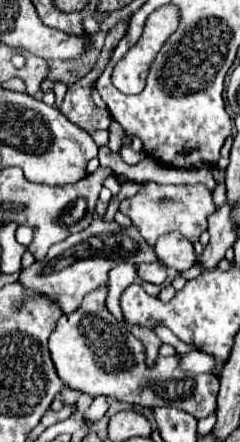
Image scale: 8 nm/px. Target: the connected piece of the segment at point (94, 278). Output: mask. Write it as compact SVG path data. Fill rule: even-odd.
M96 216L86 230L78 234L70 234L70 238L66 238L64 242L54 244L44 260L34 262L30 268L24 268L20 272L20 282L30 290L50 294L52 298L58 300L64 314L72 314L74 310L78 310L86 294L108 286L108 272L120 262L138 264L138 262L156 262L156 260L158 256L154 248L138 234L134 226L122 228L116 222L106 224L102 222L100 216Z

